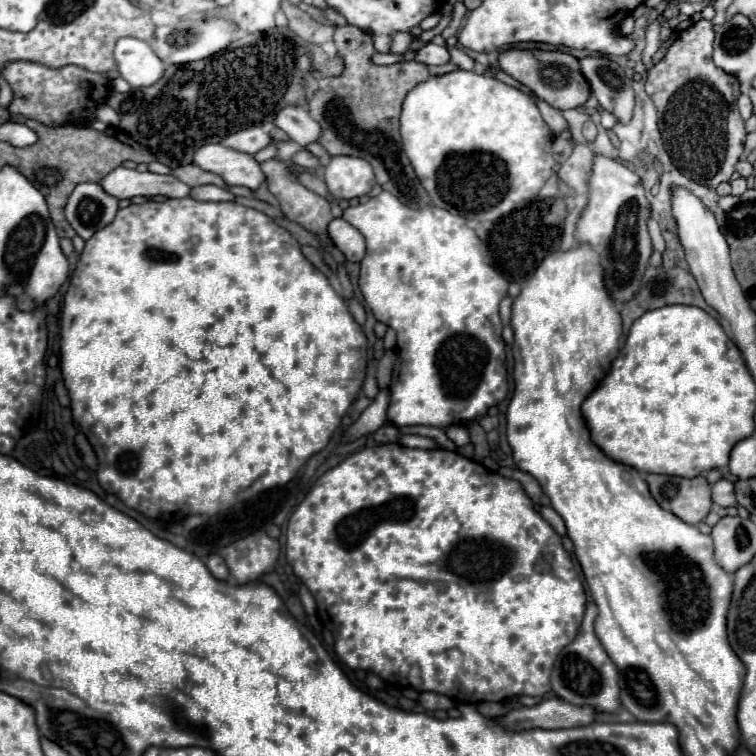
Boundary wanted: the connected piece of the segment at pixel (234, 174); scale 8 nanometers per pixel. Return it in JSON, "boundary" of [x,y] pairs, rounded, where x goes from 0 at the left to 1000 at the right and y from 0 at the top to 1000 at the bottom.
{"boundary":[[[272,190],[262,196],[257,204],[257,217],[294,233],[304,246],[325,246],[339,251],[352,241],[352,230],[333,204],[323,204],[294,190]]]}

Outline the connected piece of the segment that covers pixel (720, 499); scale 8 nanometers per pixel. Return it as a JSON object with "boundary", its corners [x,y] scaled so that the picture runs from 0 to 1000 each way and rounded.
{"boundary":[[[950,635],[942,643],[942,661],[952,669],[974,669],[974,656],[971,656],[971,640],[966,635]]]}

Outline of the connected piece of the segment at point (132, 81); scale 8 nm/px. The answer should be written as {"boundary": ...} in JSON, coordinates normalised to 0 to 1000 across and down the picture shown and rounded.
{"boundary":[[[159,50],[151,63],[151,77],[159,101],[175,116],[193,116],[206,111],[214,103],[214,95],[220,95],[214,79],[204,74],[204,66],[183,50]]]}

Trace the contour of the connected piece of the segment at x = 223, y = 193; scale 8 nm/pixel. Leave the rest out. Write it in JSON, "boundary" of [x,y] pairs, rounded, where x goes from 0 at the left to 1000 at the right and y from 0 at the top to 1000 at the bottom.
{"boundary":[[[262,246],[262,249],[254,249],[251,259],[262,267],[302,267],[302,265],[310,265],[310,257],[304,257],[302,251],[296,249],[288,249],[288,246]]]}

